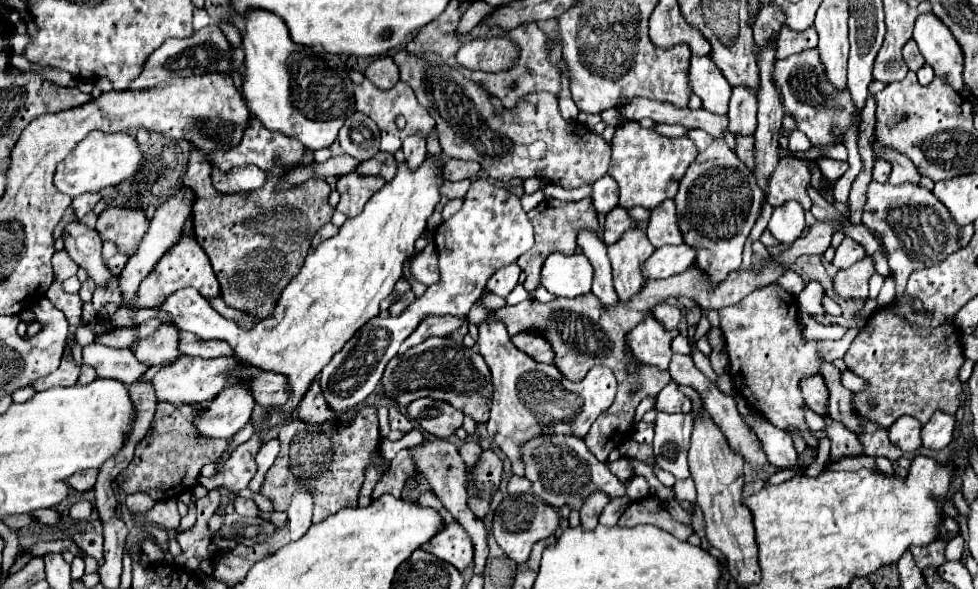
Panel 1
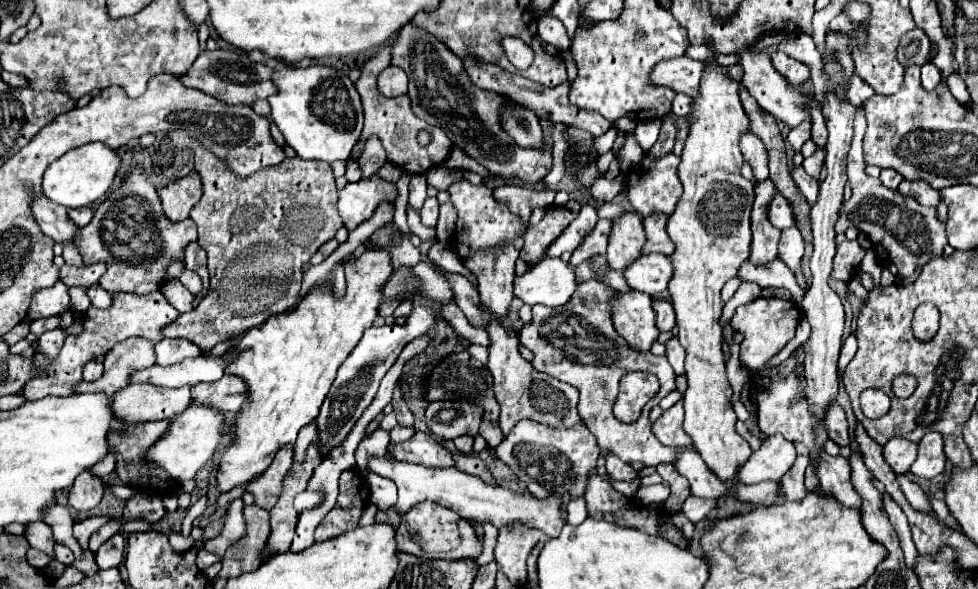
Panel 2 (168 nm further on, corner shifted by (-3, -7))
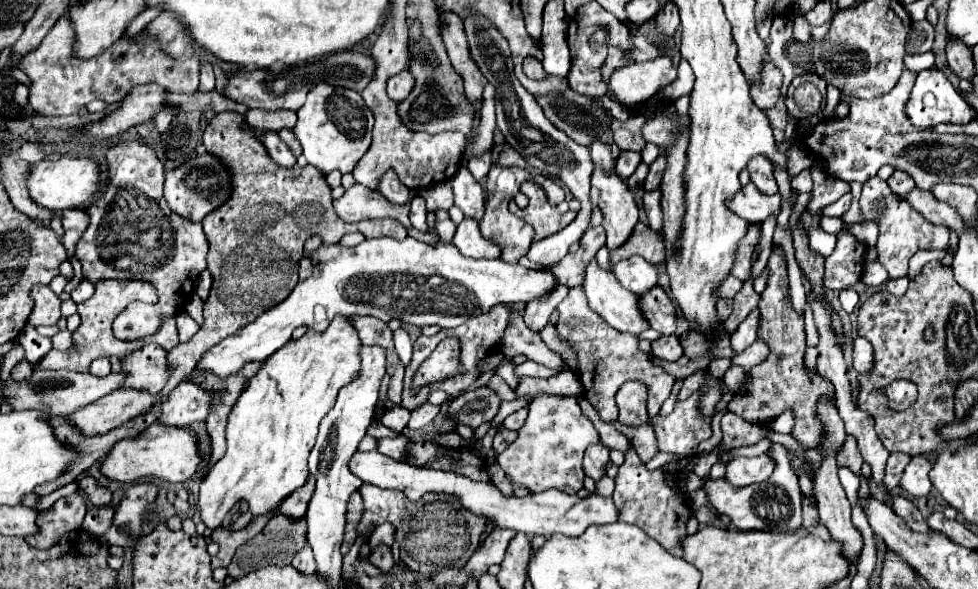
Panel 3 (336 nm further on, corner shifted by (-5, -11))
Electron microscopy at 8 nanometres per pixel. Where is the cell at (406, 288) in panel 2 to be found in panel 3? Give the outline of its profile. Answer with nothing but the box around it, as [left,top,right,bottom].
[184,237,558,381]

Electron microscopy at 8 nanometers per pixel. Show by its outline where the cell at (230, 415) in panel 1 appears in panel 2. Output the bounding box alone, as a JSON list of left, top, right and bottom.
[146,405,224,479]

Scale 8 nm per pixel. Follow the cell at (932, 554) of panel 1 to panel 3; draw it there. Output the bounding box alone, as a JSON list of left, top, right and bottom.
[892,495,930,533]

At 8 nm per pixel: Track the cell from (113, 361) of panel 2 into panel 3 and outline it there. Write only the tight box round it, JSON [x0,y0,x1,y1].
[4,371,128,417]

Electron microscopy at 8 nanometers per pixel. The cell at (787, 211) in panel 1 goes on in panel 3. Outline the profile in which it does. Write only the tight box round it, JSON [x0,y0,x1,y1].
[728,183,782,223]

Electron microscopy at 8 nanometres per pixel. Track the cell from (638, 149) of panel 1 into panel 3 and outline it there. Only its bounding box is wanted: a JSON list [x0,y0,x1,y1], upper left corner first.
[644,189,664,231]

